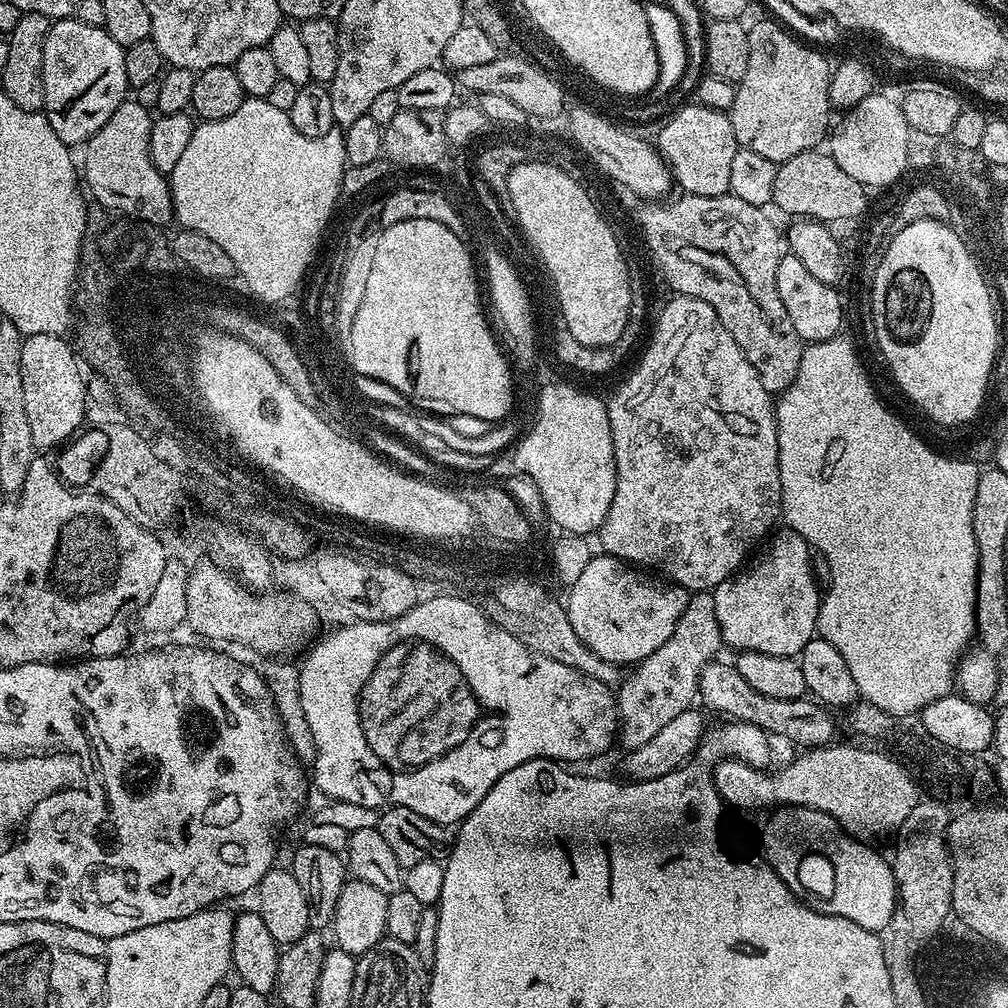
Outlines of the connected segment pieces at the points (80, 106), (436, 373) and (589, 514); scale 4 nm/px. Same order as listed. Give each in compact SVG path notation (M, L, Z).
M56 18L49 23L48 33L44 35L42 50L42 86L44 87L44 117L54 126L54 134L69 146L87 145L95 132L106 126L106 118L118 110L118 106L129 95L126 78L124 48L102 27L86 26L86 22L75 18Z
M429 220L398 222L398 226L384 228L380 235L380 256L376 256L376 268L372 268L372 280L368 280L368 296L364 296L364 308L356 316L356 332L352 332L352 352L356 356L356 365L352 369L360 375L381 380L389 384L404 398L413 396L416 400L433 400L436 404L445 404L449 413L472 414L476 412L502 412L504 394L509 394L514 386L506 386L506 380L514 380L514 372L509 361L504 361L492 332L488 329L488 320L480 309L480 288L476 285L476 268L472 265L473 253L446 226Z
M567 382L562 388L548 388L544 392L539 427L536 427L536 431L528 431L532 436L524 440L524 446L520 447L519 464L539 480L540 487L544 490L542 502L547 519L552 519L560 530L574 536L587 537L588 532L595 533L610 510L610 502L614 502L616 485L616 459L607 403L575 388L572 382Z

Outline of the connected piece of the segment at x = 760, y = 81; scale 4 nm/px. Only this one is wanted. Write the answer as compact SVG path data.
M767 18L747 31L749 38L749 66L736 84L736 97L730 109L736 143L739 147L754 150L762 158L770 158L779 165L794 154L811 152L820 139L827 137L828 112L833 111L828 99L828 84L832 81L830 63L815 47L801 42L791 31L785 30L775 19Z

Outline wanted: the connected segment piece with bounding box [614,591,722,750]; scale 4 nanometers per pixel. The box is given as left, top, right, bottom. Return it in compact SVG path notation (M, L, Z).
M711 591L689 595L686 610L682 610L682 618L678 618L678 626L674 626L674 634L670 634L670 638L666 638L666 642L662 642L662 646L658 646L658 650L654 650L654 654L650 654L645 660L641 660L639 664L635 665L634 670L629 671L632 673L629 676L627 673L615 689L618 744L621 744L621 749L646 746L646 742L650 742L650 738L654 738L654 734L658 734L658 730L662 730L662 726L666 726L666 722L674 722L674 718L678 718L678 714L682 714L689 708L698 696L700 672L709 662L717 659L719 652L716 651L719 648L722 648L722 641L718 626L718 610L714 610L712 605Z

